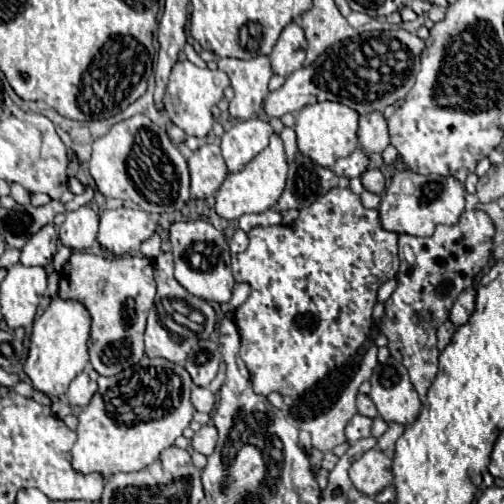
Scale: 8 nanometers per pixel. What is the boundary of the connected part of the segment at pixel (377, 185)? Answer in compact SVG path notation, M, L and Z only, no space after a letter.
M367 169L363 175L361 175L361 183L367 191L375 193L375 195L381 195L383 189L385 189L385 177L379 169Z

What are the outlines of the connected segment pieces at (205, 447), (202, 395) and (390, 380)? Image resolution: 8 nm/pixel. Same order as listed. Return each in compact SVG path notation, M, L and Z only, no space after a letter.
M203 425L191 439L193 449L203 455L211 455L215 449L215 443L217 443L217 429L213 425Z
M193 387L191 391L191 403L197 411L205 411L211 413L213 405L215 405L215 395L209 389L201 389L201 387Z
M393 357L373 369L369 397L387 423L395 421L409 425L417 419L421 409L421 401L409 381L407 369Z

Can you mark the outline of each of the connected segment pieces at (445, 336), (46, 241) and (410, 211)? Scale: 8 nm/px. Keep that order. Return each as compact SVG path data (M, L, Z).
M445 321L445 323L437 329L437 349L439 349L439 351L443 351L443 349L447 347L447 343L449 343L451 337L453 337L453 333L455 333L455 325L453 325L451 321Z
M45 225L45 229L39 229L33 237L29 237L25 247L21 249L21 263L49 267L55 249L57 249L57 231L53 225Z
M411 171L395 173L391 185L385 189L379 205L379 221L385 231L393 231L397 235L417 235L431 237L439 223L455 225L465 207L465 189L455 177L441 175L417 175Z

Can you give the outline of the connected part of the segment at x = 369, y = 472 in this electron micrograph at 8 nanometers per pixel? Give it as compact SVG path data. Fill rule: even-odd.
M375 447L351 465L349 477L357 491L361 491L363 495L375 497L379 491L383 491L393 481L391 465L393 461L385 457L381 449Z

